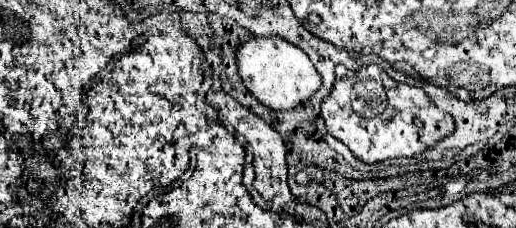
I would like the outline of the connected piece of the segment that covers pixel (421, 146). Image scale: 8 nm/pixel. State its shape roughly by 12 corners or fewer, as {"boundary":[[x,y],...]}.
{"boundary":[[337,65],[329,134],[367,164],[455,132],[421,88]]}

